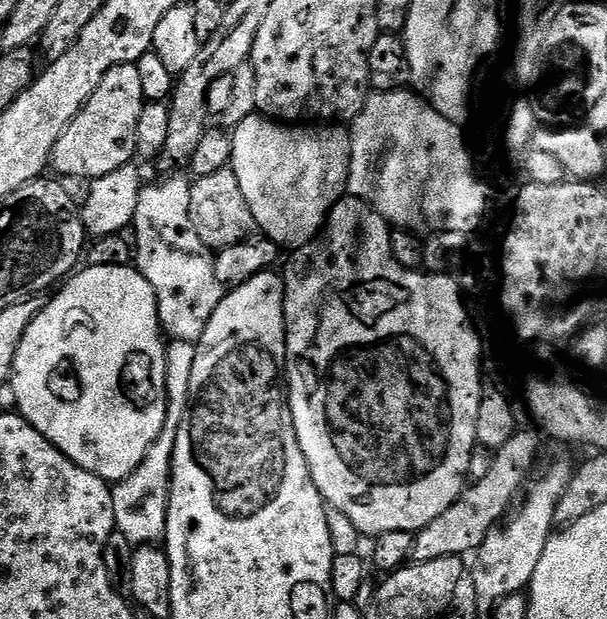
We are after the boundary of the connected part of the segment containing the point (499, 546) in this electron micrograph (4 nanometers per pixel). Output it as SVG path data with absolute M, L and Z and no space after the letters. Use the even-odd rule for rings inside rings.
M566 460L556 461L539 478L538 485L531 490L522 509L509 517L510 525L486 535L485 542L476 553L478 561L474 564L474 592L480 599L501 602L529 589L532 576L536 574L536 566L540 566L540 558L544 558L544 546L548 546L550 537L556 531L556 506L560 498L564 498L564 490L568 490L568 482L572 482L575 471L573 463L570 465Z

